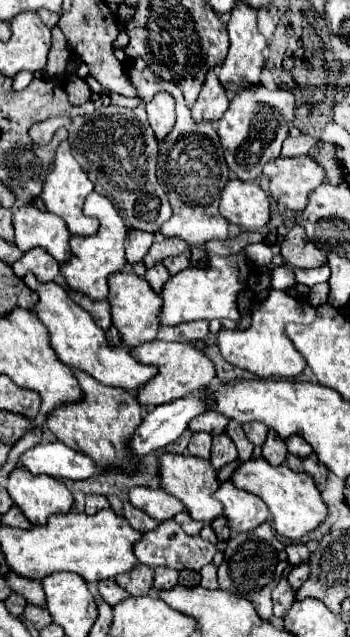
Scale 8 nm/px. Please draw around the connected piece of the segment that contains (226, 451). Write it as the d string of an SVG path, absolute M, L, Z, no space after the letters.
M218 434L214 436L214 442L212 442L212 466L216 470L220 470L224 464L230 464L238 460L238 454L236 454L236 448L234 448L234 442L230 440L230 436L226 434Z

